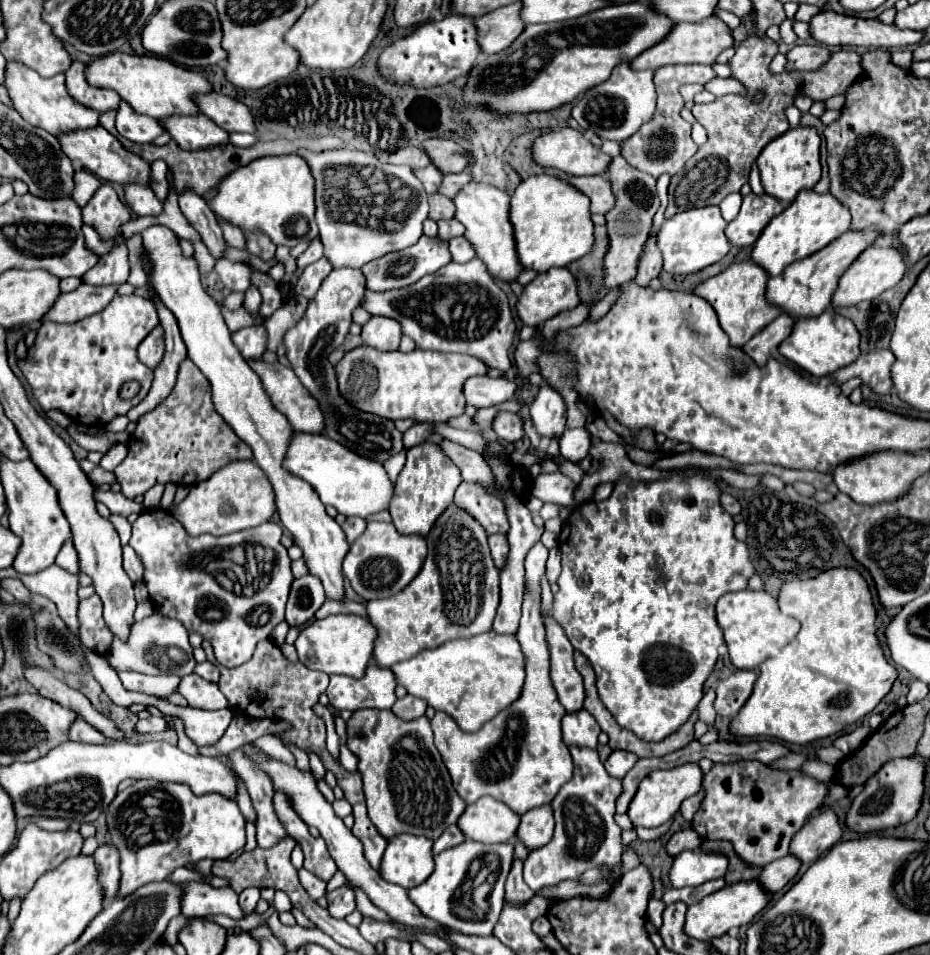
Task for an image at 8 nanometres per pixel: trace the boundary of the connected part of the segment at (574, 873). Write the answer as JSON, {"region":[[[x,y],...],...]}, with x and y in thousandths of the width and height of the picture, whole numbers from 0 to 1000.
{"region":[[[613,780],[613,791],[617,797],[617,809],[611,820],[602,824],[594,839],[598,868],[589,885],[568,893],[563,902],[563,923],[570,931],[583,931],[587,927],[598,927],[602,923],[622,923],[624,914],[641,906],[660,906],[667,902],[671,891],[667,879],[667,866],[660,862],[660,839],[669,830],[667,816],[652,809],[643,795],[641,784],[628,784]]]}

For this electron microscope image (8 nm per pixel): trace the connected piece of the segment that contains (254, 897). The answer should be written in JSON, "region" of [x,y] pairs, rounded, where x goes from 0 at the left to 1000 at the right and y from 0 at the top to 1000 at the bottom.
{"region":[[[262,931],[262,935],[258,935],[258,950],[262,952],[262,960],[273,956],[275,952],[275,946],[280,941],[280,931]]]}

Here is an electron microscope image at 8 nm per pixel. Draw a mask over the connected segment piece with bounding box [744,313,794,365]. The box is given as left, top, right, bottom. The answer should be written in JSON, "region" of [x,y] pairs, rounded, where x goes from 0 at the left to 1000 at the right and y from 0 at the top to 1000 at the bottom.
{"region":[[[841,328],[839,332],[834,332],[834,336],[830,336],[828,340],[824,340],[813,353],[809,353],[802,361],[800,368],[815,380],[824,380],[819,378],[819,372],[826,372],[832,363],[837,363],[849,349],[852,349],[852,340],[854,334],[849,328]]]}

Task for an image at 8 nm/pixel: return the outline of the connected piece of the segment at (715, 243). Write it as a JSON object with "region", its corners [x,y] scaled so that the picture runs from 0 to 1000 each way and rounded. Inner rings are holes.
{"region":[[[772,217],[740,219],[716,229],[708,244],[708,259],[714,269],[714,284],[723,288],[740,288],[774,273],[785,263],[785,254],[778,246],[778,238],[781,231],[776,229]]]}

